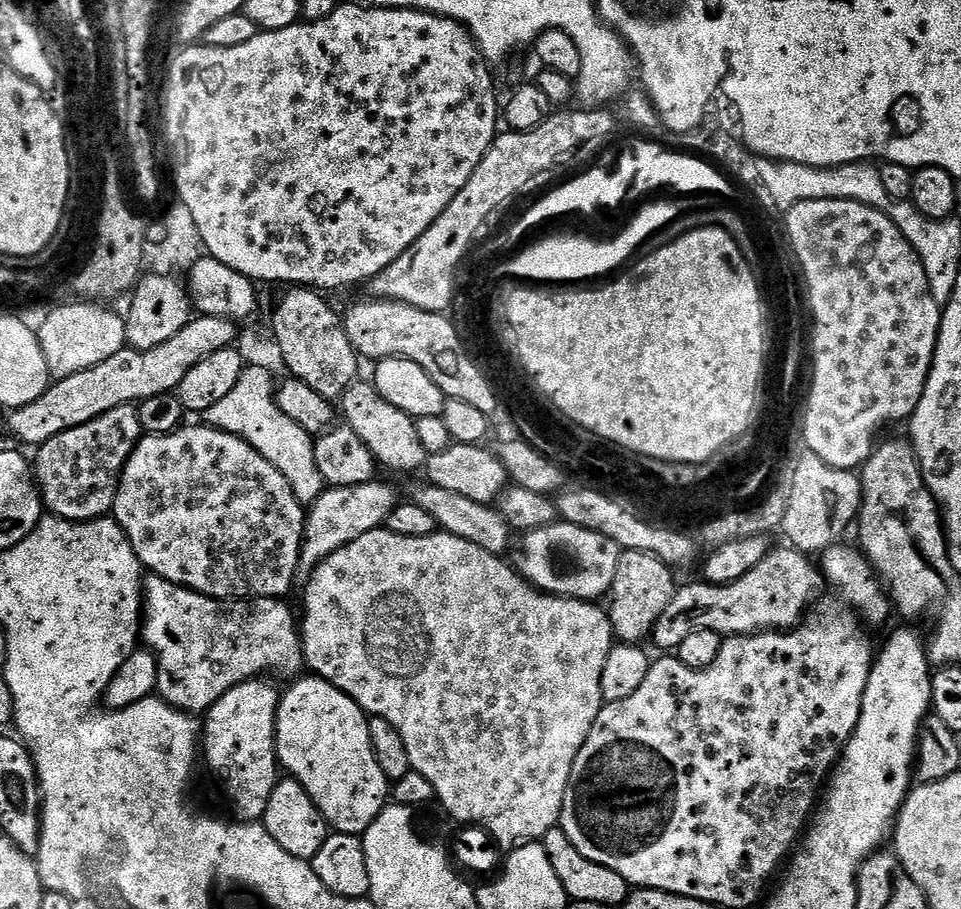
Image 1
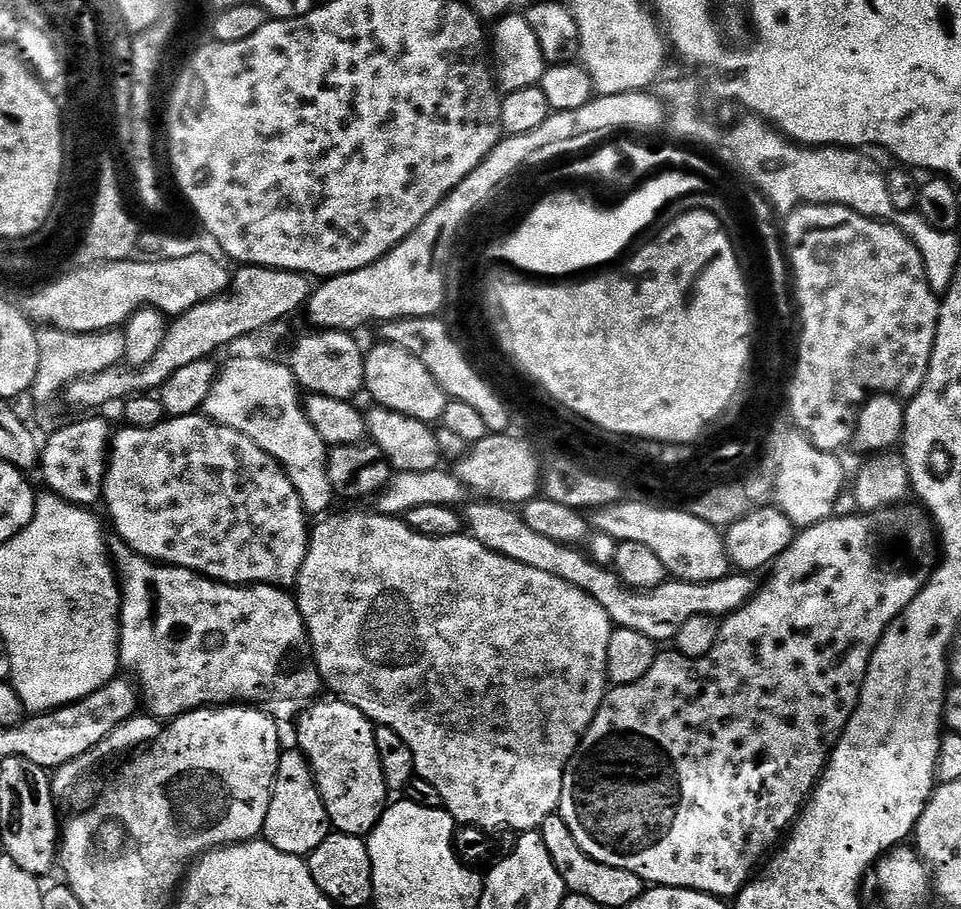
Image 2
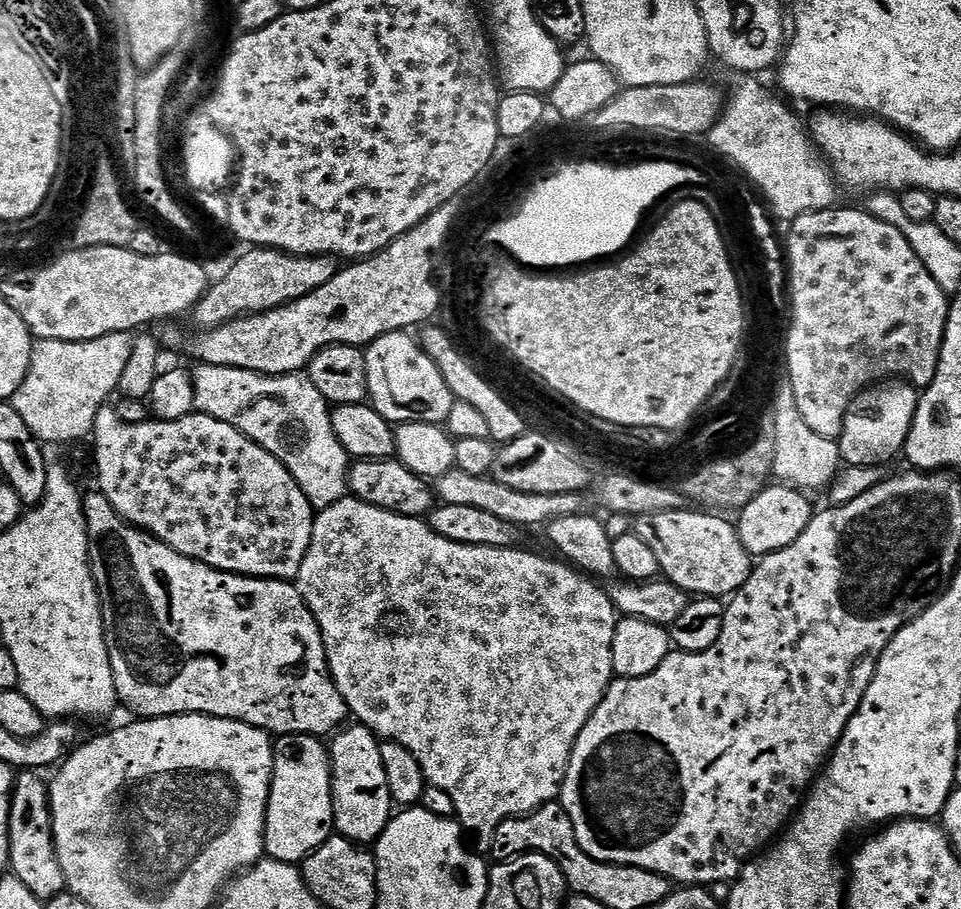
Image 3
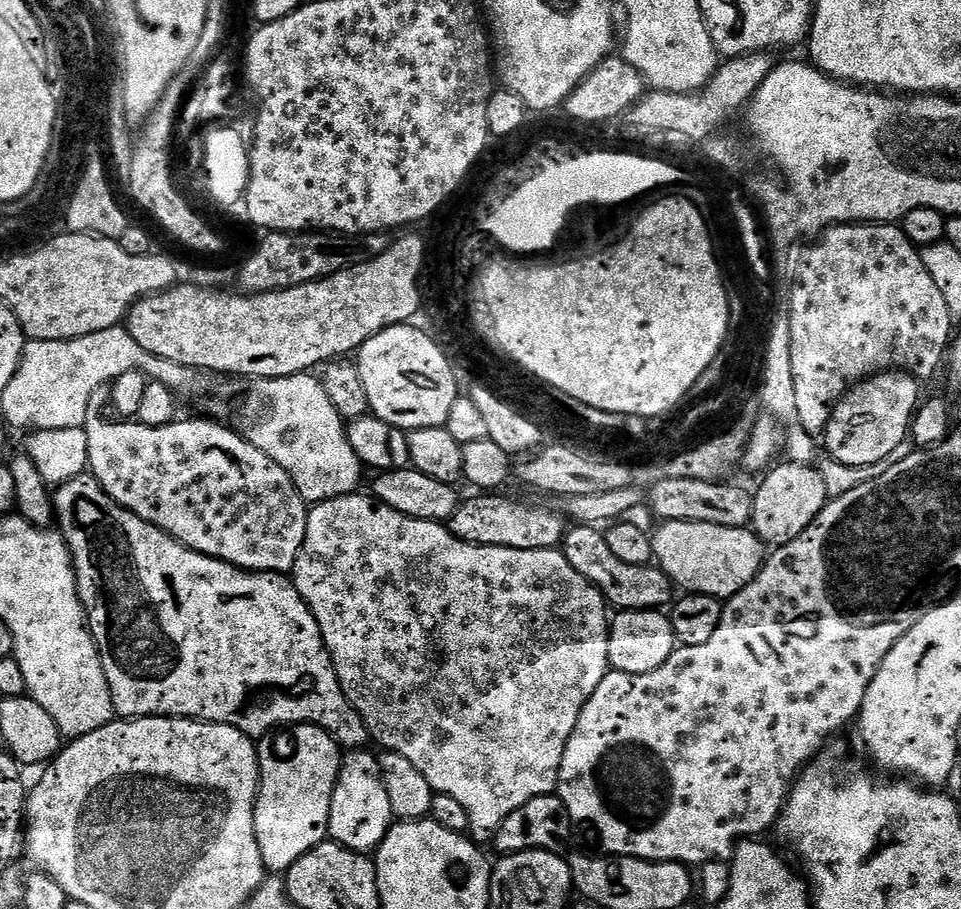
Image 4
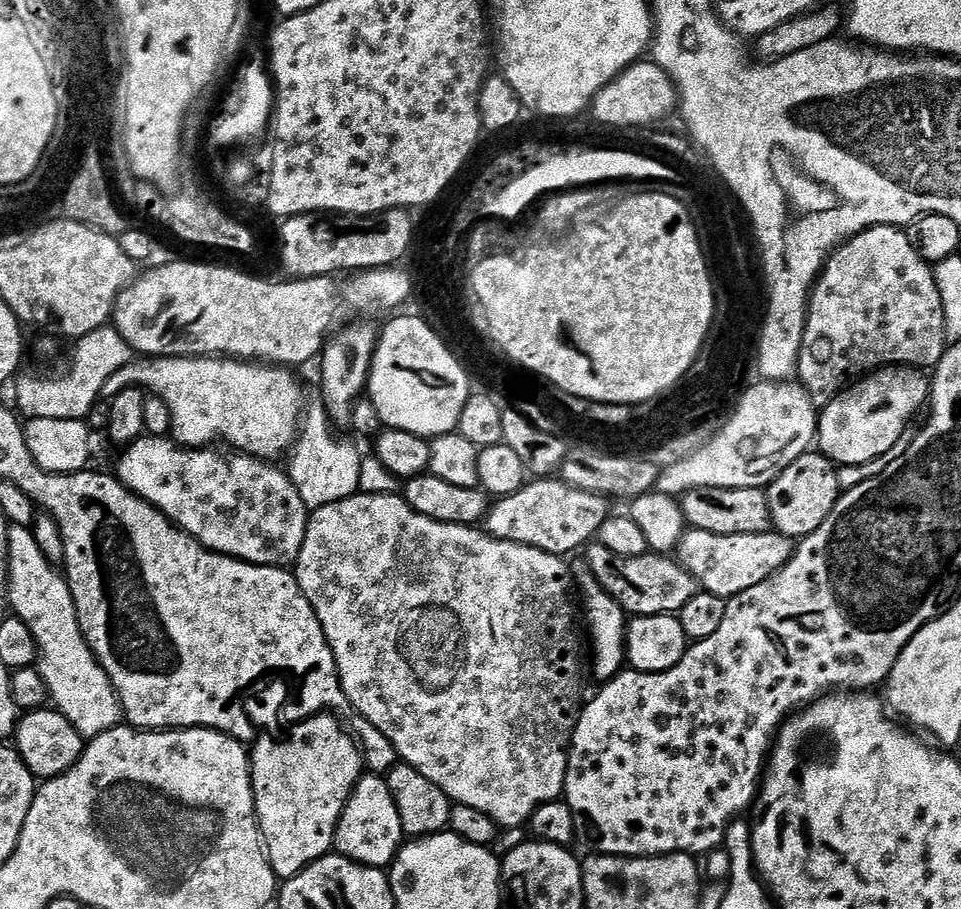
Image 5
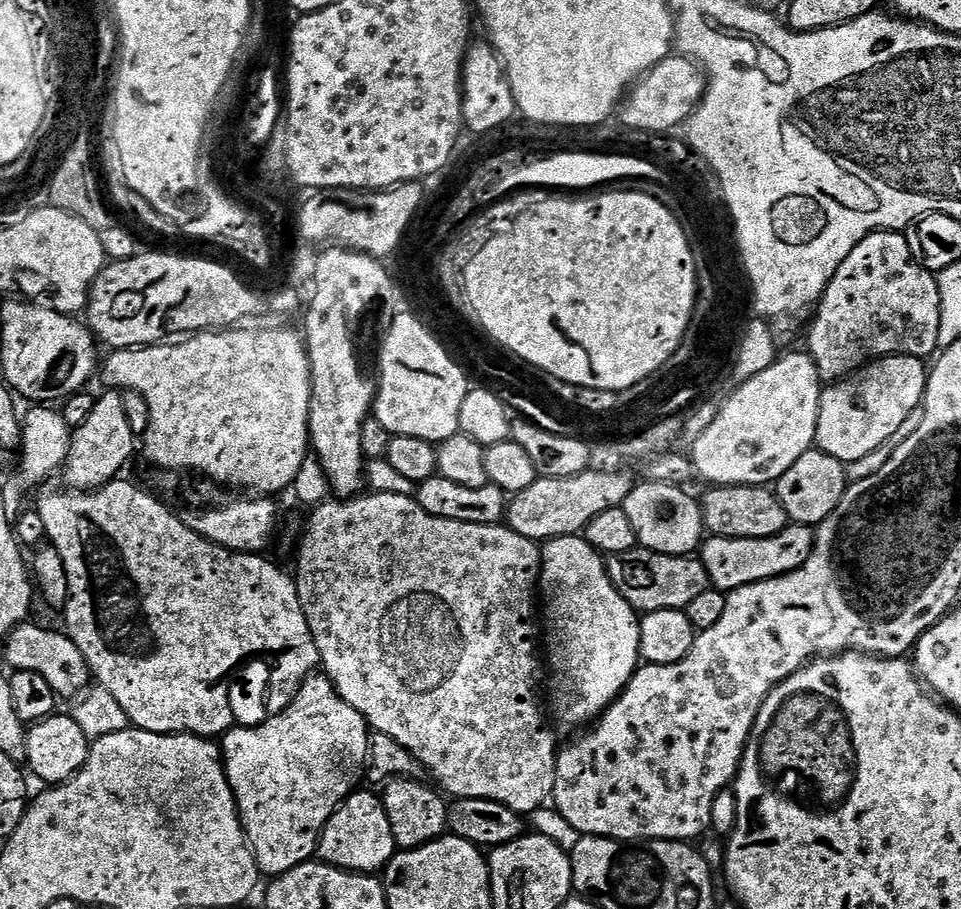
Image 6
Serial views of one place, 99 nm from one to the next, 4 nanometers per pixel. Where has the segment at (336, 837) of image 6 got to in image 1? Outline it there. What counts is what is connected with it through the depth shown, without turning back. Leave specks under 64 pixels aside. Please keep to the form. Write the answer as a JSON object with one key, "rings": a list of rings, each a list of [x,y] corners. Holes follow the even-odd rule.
{"rings":[[[304,674],[283,689],[276,711],[276,758],[291,779],[299,782],[310,794],[314,806],[328,822],[329,829],[360,836],[375,822],[378,814],[390,800],[390,782],[378,766],[374,746],[370,740],[369,715],[338,686],[326,682],[321,676]]]}

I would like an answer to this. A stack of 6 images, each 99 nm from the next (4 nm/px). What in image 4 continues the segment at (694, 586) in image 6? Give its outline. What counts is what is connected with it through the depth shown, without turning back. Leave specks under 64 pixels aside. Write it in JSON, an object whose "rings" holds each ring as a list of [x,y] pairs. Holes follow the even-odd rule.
{"rings":[[[572,526],[567,529],[562,545],[564,557],[602,593],[609,605],[616,610],[660,610],[674,600],[672,579],[659,566],[643,564],[629,566],[606,546],[604,532],[596,526]]]}

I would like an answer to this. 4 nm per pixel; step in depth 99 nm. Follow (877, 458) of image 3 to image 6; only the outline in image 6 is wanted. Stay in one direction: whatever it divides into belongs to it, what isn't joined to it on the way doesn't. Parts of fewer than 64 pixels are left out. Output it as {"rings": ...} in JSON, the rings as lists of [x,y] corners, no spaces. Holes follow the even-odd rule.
{"rings":[[[897,356],[894,363],[888,358],[874,360],[855,373],[854,378],[825,387],[816,431],[819,451],[851,462],[885,447],[888,439],[911,418],[912,411],[923,405],[929,374],[924,364],[919,356]],[[892,364],[896,364],[896,368]]]}

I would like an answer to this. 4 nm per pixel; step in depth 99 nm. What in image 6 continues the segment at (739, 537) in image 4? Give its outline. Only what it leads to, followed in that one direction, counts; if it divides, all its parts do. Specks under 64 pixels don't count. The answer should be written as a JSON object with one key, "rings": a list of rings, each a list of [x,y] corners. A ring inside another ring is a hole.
{"rings":[[[789,523],[782,534],[774,534],[770,538],[727,540],[721,536],[712,536],[703,541],[698,556],[704,561],[711,587],[727,594],[735,588],[798,570],[812,555],[813,543],[814,532],[809,525]]]}

